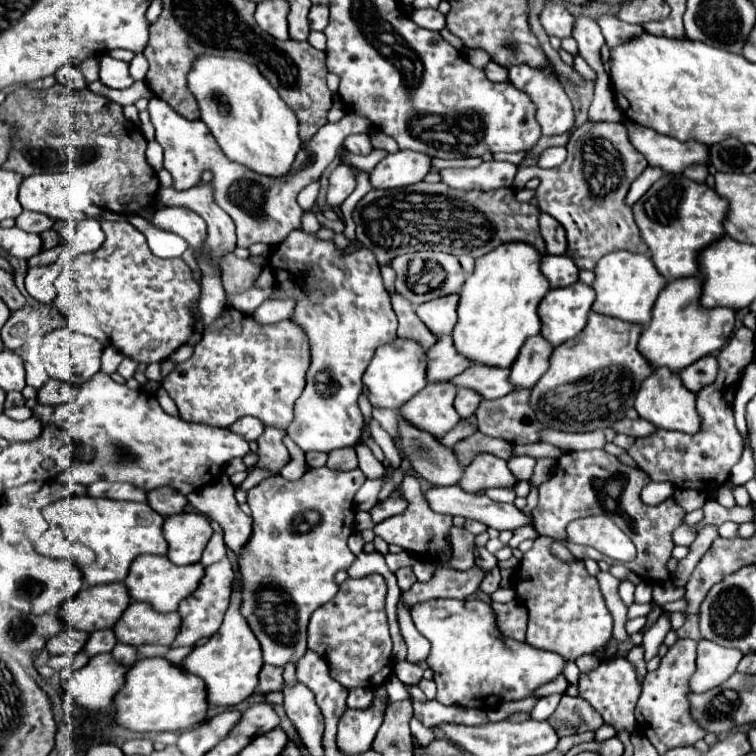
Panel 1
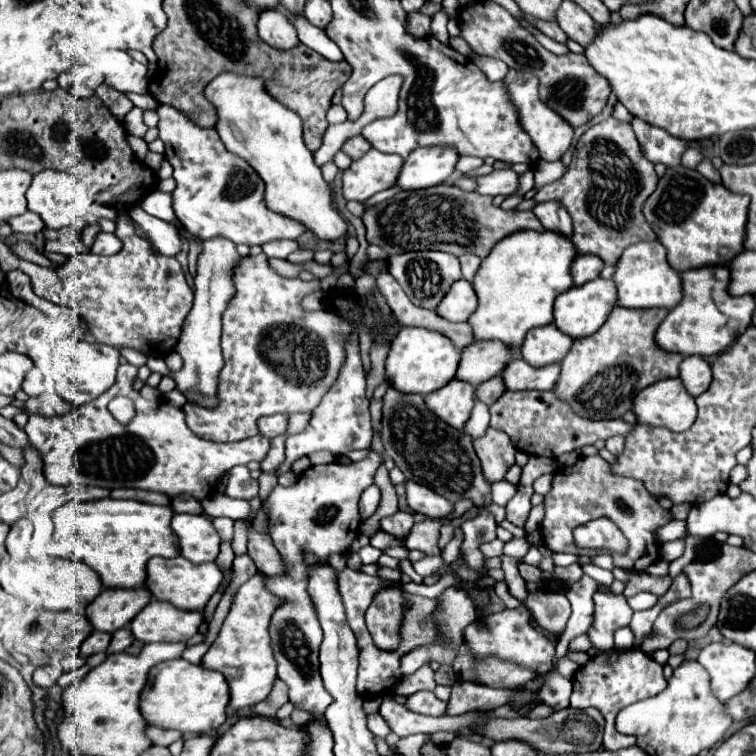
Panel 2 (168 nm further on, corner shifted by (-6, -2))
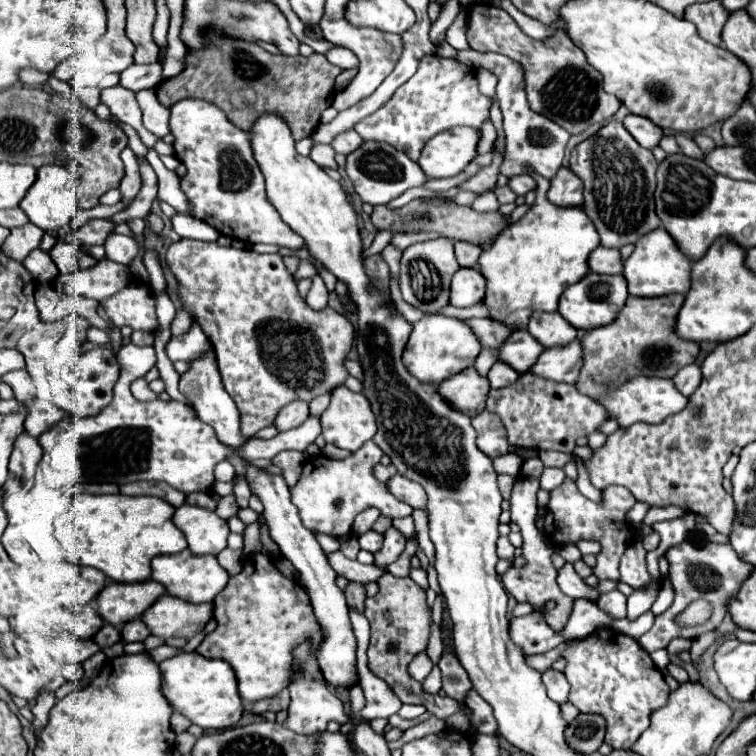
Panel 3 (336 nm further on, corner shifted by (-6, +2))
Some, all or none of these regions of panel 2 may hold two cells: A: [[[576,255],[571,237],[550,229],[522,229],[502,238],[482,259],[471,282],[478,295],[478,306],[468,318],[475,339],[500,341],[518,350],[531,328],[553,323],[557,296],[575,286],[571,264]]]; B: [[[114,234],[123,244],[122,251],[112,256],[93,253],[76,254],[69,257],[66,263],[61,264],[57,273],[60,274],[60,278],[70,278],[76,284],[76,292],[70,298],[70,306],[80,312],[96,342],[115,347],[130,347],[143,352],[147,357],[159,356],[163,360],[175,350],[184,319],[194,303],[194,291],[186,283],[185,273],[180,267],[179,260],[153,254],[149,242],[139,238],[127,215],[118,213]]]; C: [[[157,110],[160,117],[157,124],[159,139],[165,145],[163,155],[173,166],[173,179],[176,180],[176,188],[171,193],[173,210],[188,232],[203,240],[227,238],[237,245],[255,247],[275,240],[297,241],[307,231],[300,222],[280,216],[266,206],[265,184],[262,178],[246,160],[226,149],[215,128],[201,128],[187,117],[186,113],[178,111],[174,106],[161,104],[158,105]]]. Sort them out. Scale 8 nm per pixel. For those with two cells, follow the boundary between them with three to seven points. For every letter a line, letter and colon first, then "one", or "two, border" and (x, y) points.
A: one
B: one
C: one

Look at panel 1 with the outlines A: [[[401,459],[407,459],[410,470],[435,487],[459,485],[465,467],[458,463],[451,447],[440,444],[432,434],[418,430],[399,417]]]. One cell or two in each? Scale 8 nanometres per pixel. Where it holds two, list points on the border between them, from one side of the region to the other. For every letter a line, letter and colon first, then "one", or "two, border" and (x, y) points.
A: one

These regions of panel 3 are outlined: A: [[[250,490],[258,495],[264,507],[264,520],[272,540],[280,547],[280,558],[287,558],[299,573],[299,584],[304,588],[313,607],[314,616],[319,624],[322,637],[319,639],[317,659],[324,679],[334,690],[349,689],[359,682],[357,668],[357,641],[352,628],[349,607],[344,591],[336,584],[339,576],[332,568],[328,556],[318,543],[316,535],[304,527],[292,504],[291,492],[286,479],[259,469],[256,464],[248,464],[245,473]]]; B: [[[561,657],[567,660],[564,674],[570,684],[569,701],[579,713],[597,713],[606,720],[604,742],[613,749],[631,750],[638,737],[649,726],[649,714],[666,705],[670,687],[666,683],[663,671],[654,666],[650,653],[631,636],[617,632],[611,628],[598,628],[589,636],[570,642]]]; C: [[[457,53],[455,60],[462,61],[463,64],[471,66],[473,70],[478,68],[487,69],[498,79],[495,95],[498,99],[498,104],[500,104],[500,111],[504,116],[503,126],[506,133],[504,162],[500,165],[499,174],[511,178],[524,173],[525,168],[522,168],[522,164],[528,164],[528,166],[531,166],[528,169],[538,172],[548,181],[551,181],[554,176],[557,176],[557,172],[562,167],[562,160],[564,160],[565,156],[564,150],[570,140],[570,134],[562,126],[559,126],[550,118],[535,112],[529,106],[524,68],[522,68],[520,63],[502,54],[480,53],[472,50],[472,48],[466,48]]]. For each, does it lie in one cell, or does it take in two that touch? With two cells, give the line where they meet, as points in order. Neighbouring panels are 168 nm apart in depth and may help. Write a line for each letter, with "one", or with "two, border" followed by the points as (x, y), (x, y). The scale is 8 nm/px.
A: one
B: one
C: one

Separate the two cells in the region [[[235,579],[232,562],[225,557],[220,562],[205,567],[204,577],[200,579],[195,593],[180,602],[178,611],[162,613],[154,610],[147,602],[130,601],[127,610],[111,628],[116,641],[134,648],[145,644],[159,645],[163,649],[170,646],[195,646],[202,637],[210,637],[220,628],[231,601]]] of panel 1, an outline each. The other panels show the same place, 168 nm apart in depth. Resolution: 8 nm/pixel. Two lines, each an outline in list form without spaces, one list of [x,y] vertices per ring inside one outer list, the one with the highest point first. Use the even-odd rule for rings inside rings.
[[[227,557],[220,560],[220,562],[205,567],[204,577],[200,579],[195,593],[192,593],[191,597],[184,598],[184,601],[179,604],[178,614],[181,617],[181,630],[170,645],[171,647],[193,647],[202,637],[210,637],[218,631],[231,601],[235,579],[232,562]]]
[[[130,601],[127,610],[111,629],[120,644],[127,644],[134,648],[154,644],[166,649],[172,645],[181,630],[181,617],[178,611],[162,613],[154,610],[147,602]]]

